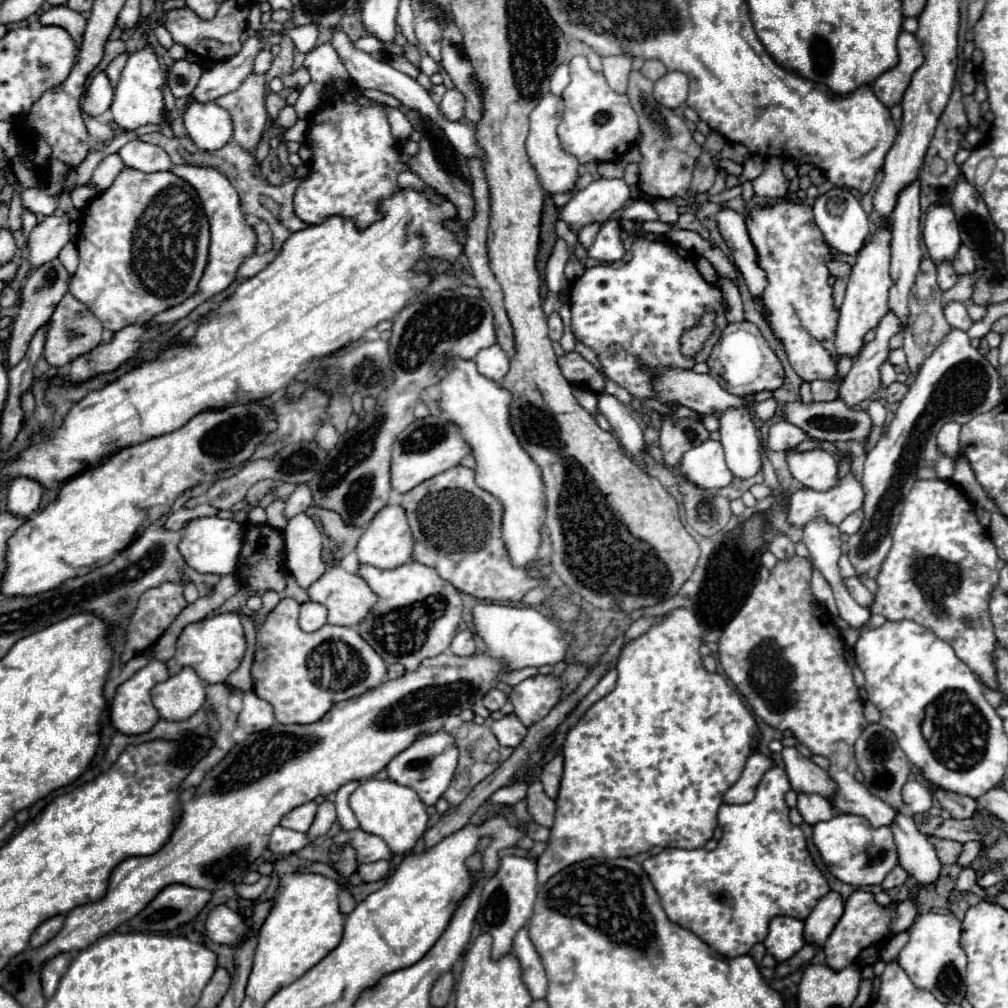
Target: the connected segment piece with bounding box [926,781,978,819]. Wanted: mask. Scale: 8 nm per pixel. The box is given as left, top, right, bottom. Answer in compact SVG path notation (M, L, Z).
M926 781L926 785L932 789L934 797L940 803L940 807L948 809L952 813L952 819L966 819L966 817L970 817L970 815L974 815L978 811L978 803L972 797L960 795L960 793L952 793L952 791L946 791L946 789L940 789L940 787L934 787L928 781Z

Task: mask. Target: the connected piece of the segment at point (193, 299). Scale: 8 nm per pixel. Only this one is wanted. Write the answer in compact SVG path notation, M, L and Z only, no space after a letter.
M180 165L180 167L174 169L174 173L178 177L186 179L202 199L204 213L206 213L208 223L210 223L210 253L208 253L208 265L206 265L204 275L202 275L202 279L198 283L198 291L194 295L190 295L182 305L176 305L176 307L172 307L168 311L162 311L154 319L154 323L176 323L178 319L186 317L192 309L196 309L198 305L202 305L204 301L208 301L216 293L224 291L236 279L236 273L238 273L238 267L240 267L242 259L254 253L254 243L256 243L254 229L246 223L244 213L240 209L238 193L234 191L230 181L220 171L214 171L212 167Z

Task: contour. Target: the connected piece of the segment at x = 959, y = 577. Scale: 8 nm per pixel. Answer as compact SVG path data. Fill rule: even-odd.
M916 481L904 501L904 509L892 539L894 545L882 563L880 575L876 577L878 593L870 611L890 621L910 619L926 627L938 639L946 641L956 651L956 655L980 677L982 683L994 689L996 683L990 651L994 651L996 647L996 637L994 629L990 627L992 623L988 613L988 599L1006 563L998 557L996 547L990 541L986 529L978 523L968 497L950 481Z

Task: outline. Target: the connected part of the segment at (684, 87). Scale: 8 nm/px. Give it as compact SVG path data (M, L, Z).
M680 71L666 73L662 79L658 79L654 83L654 97L664 107L676 109L676 107L684 105L686 97L688 97L688 85L690 85L690 81L684 73L680 73Z

